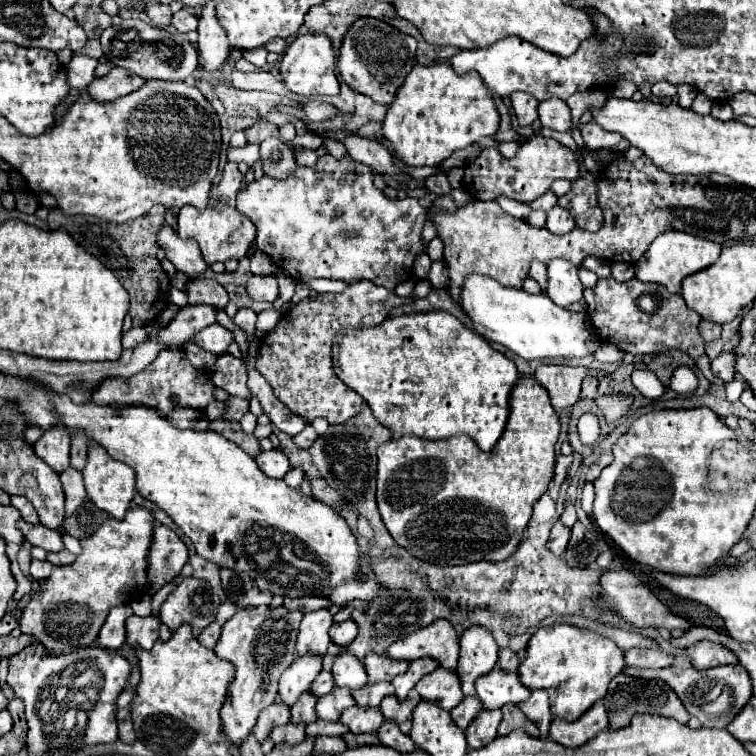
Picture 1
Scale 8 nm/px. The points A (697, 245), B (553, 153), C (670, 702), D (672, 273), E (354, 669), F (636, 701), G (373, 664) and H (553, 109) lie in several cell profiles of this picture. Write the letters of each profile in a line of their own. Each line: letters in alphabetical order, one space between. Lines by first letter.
A D
B
C F
E
G
H

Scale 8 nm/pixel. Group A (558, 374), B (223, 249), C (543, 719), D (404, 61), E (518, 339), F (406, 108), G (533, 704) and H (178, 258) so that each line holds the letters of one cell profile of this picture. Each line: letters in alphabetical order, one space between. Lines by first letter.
A
B
C G
D
E
F
H

